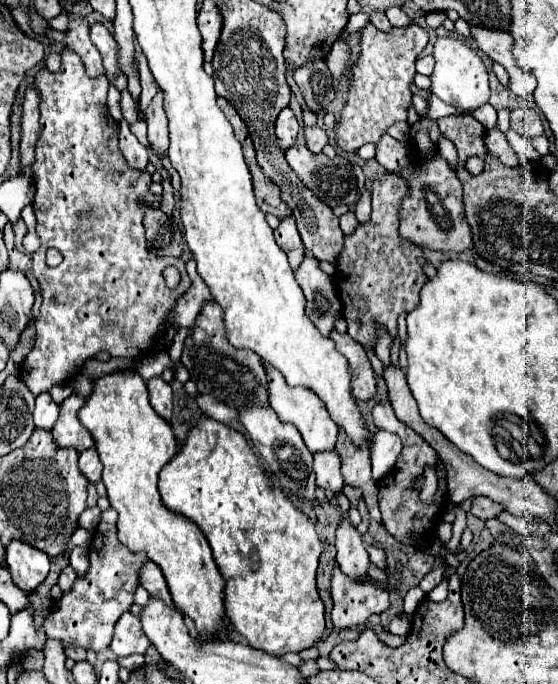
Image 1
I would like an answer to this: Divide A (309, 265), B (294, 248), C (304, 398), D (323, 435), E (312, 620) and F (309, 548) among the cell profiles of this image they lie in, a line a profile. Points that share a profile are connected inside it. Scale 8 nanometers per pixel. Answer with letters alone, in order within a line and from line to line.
A
B
C D
E F

